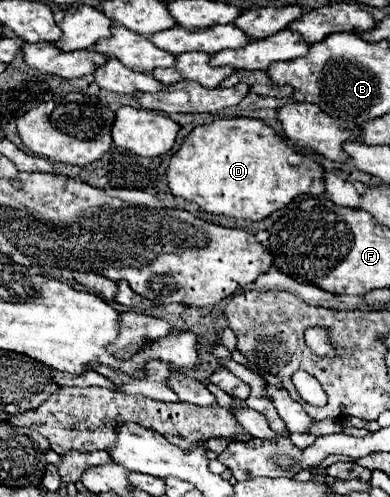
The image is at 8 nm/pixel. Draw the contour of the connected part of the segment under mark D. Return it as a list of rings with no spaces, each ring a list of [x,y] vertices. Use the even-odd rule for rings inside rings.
[[[225,118],[197,126],[171,158],[167,182],[173,196],[195,200],[205,212],[243,220],[263,220],[297,196],[321,196],[325,170],[311,156],[289,146],[271,126],[253,118]]]

